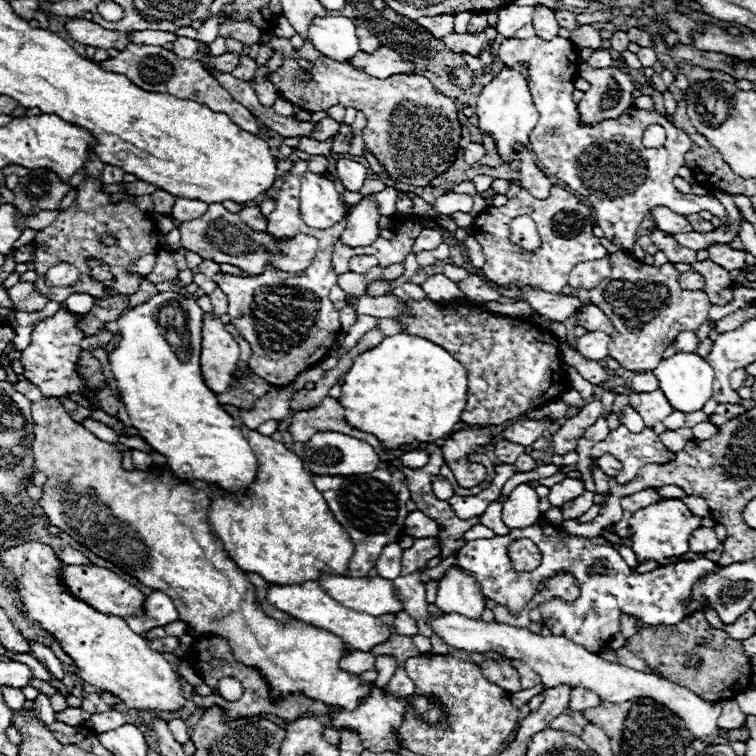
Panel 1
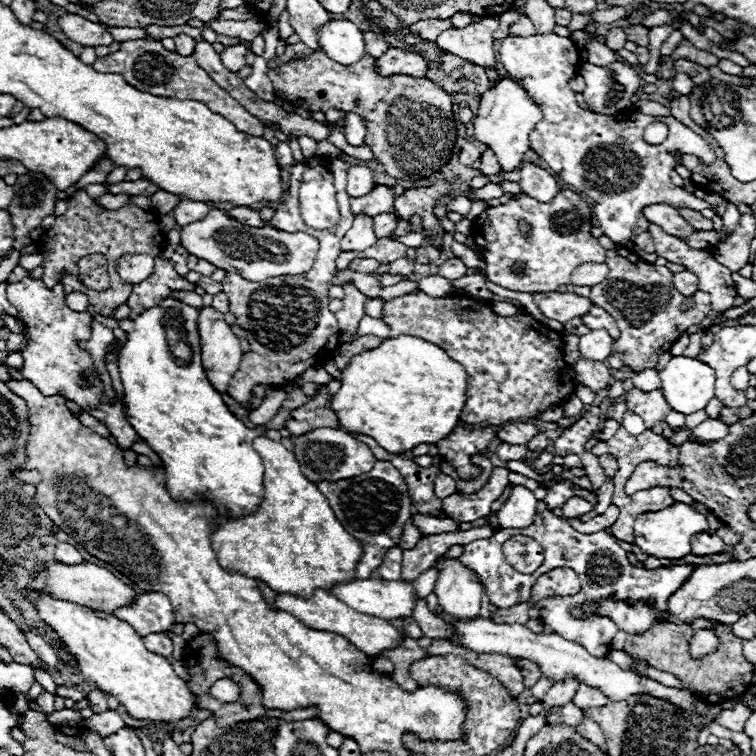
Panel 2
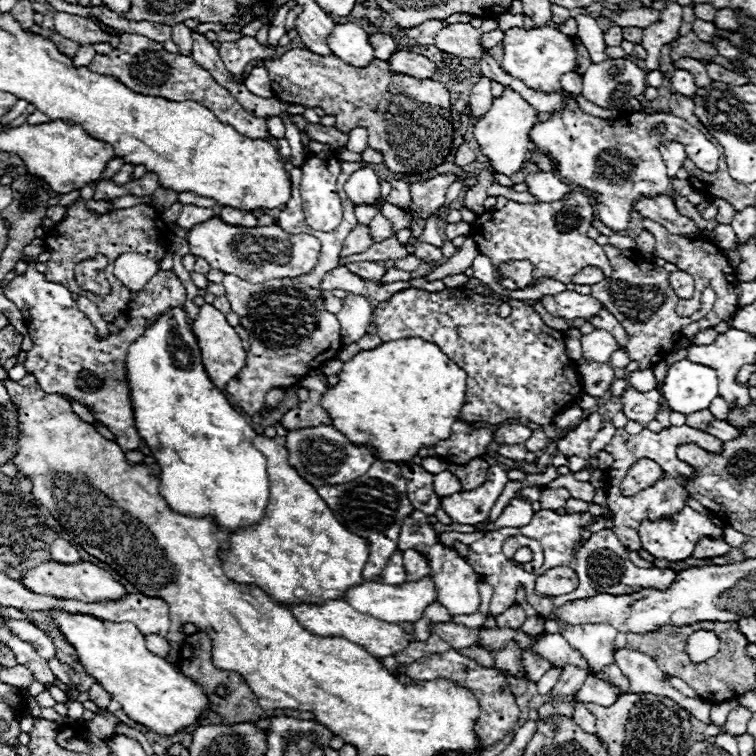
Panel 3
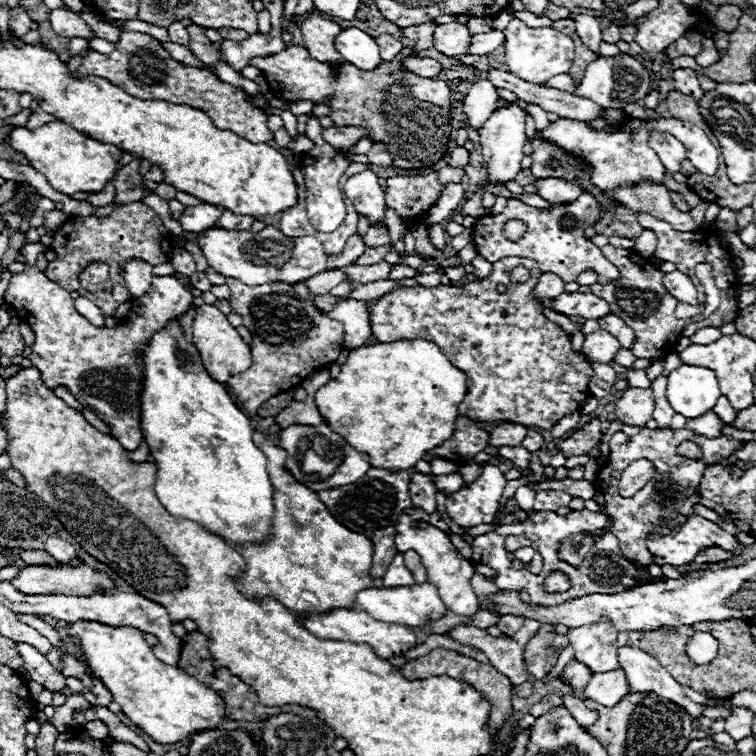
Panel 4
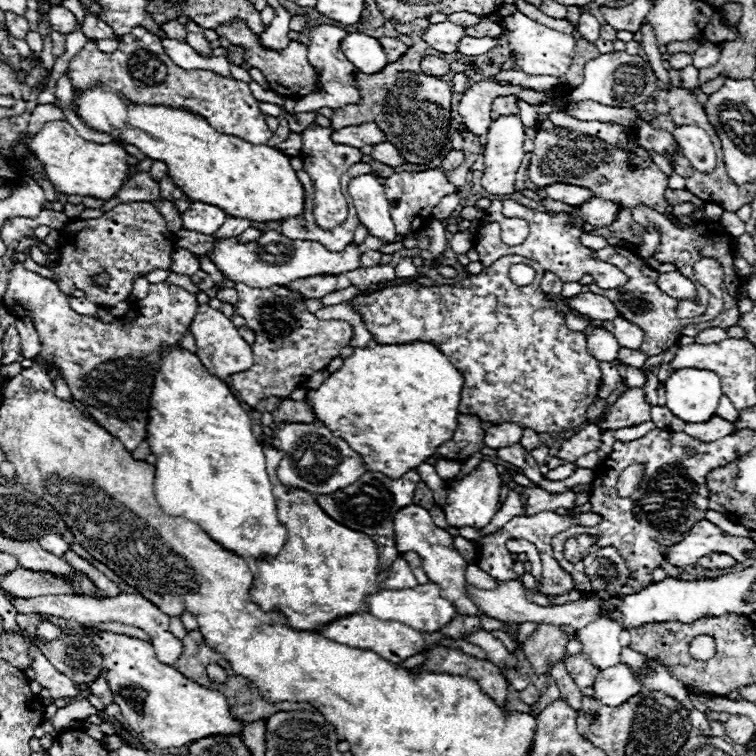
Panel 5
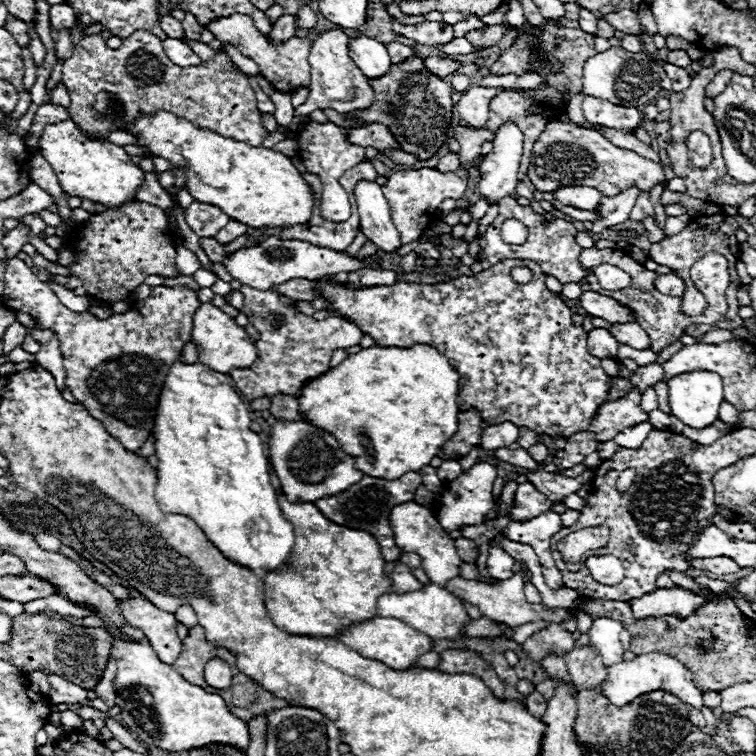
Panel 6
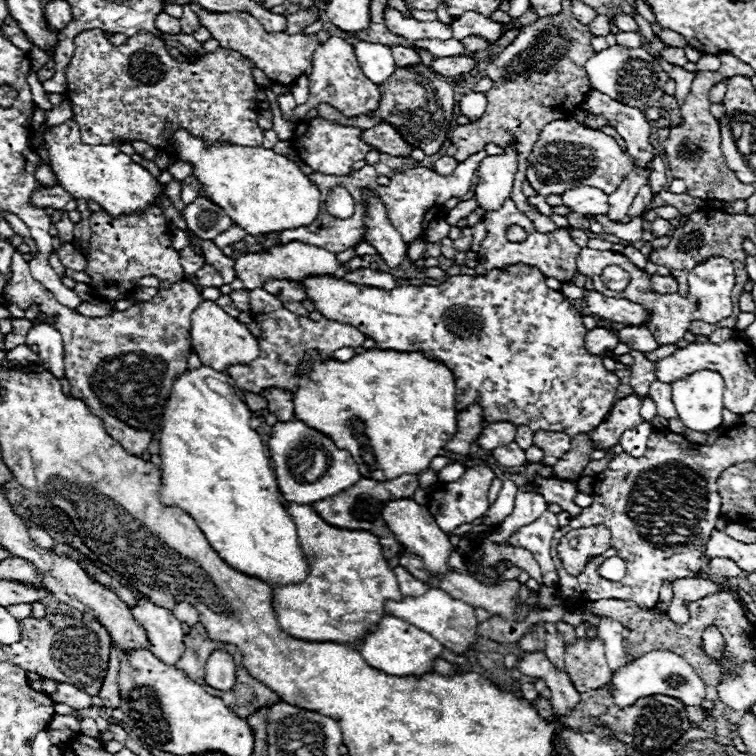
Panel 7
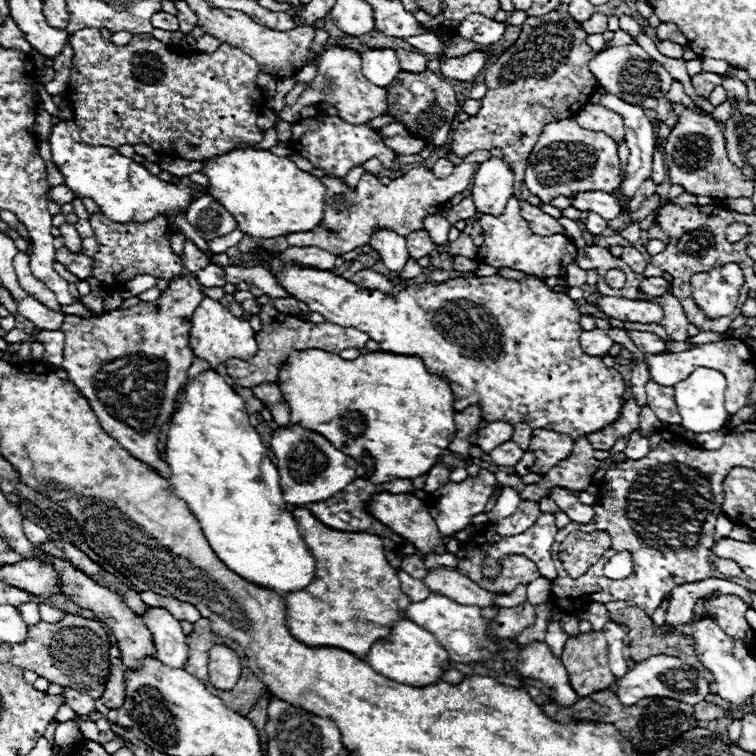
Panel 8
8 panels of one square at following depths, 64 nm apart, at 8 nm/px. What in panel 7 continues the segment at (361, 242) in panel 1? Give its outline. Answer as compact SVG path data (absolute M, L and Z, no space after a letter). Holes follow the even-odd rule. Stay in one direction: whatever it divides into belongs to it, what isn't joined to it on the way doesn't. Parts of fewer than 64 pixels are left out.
M290 242L290 244L282 244L282 246L272 246L268 248L268 252L264 254L242 254L236 260L236 272L238 278L244 282L246 290L256 290L262 288L262 282L266 278L278 278L278 280L298 280L310 274L334 274L338 270L338 262L336 262L336 254L318 248L318 246L310 246L310 244L302 244L302 242Z

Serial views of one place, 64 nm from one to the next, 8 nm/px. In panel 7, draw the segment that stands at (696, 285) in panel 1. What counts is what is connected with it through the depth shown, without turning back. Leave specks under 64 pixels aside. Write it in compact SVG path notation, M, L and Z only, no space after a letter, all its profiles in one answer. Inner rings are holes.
M652 276L650 286L658 294L676 294L676 290L678 290L676 278L672 278L672 276Z

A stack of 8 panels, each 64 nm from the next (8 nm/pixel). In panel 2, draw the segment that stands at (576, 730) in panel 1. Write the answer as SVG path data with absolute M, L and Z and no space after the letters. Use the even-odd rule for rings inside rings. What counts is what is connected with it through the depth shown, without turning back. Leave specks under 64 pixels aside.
M572 702L560 706L558 710L554 710L554 712L550 712L550 714L546 716L546 722L548 722L548 724L566 722L566 724L570 724L570 726L574 726L574 728L580 724L580 720L582 720L582 710L580 710L578 706L572 706Z

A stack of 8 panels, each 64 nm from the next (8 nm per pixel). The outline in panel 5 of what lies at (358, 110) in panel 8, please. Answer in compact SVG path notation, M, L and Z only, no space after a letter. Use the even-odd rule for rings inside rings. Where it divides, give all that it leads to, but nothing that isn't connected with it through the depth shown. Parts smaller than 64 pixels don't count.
M322 24L322 26L312 26L308 36L310 36L308 62L312 62L312 66L316 70L316 78L320 78L320 90L316 90L316 94L308 94L308 98L300 98L296 102L292 114L318 112L320 108L338 110L340 106L360 102L360 92L356 88L356 72L358 70L352 66L352 62L348 62L348 58L344 56L342 48L340 48L340 42L346 38L346 30L342 30L338 26Z

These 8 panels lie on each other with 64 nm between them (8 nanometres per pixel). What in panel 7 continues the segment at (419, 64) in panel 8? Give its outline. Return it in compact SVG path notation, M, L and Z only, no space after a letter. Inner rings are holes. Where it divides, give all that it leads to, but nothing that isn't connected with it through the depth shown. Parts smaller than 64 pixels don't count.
M392 46L392 56L396 58L398 66L416 66L422 62L420 54L414 48L404 48L404 46Z

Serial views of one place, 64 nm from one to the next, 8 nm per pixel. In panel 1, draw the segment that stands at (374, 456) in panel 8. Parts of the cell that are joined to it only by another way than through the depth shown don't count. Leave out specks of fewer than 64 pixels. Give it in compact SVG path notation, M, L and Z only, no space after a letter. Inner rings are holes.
M396 334L386 336L382 344L356 358L352 368L344 376L342 394L338 402L340 406L344 406L348 426L374 434L388 450L398 450L404 444L434 442L438 438L446 438L460 422L460 414L466 406L466 388L468 380L464 366L454 360L442 346L420 336Z

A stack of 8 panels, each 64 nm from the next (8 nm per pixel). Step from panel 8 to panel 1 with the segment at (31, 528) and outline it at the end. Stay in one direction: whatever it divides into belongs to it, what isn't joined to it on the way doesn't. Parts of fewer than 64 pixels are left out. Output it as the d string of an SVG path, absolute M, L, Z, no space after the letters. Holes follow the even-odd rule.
M68 546L60 552L58 558L60 558L64 564L80 564L80 562L90 564L90 560L88 560L82 552L78 552L78 550L74 550L74 548L68 548Z

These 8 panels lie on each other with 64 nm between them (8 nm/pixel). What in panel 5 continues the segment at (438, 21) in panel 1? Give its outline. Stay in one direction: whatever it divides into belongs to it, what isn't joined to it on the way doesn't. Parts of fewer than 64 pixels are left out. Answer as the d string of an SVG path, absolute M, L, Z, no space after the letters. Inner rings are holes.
M418 18L412 22L408 22L407 24L400 24L395 20L391 20L394 27L398 32L404 34L412 39L413 45L408 48L408 52L398 60L398 62L392 62L392 64L388 64L382 72L378 72L378 74L362 74L362 72L358 72L358 86L360 86L360 94L362 94L362 102L360 104L356 104L356 106L344 106L344 108L340 108L336 114L334 114L334 130L340 130L340 128L344 128L344 126L348 126L348 124L364 124L364 122L376 122L382 130L384 130L384 134L388 136L388 142L392 142L398 150L402 150L400 154L408 160L408 162L412 162L412 164L428 164L432 158L436 158L440 152L442 152L442 148L444 148L444 144L448 142L448 126L450 126L450 98L452 98L452 90L442 90L442 98L440 98L440 78L434 78L434 76L426 76L426 74L422 74L422 70L420 70L420 60L424 58L424 50L428 48L428 44L426 42L422 42L420 40L420 36L422 36L422 32L424 32L428 26L430 25L428 19L426 18ZM424 108L428 108L428 110L440 110L440 112L402 112L402 110L424 110Z

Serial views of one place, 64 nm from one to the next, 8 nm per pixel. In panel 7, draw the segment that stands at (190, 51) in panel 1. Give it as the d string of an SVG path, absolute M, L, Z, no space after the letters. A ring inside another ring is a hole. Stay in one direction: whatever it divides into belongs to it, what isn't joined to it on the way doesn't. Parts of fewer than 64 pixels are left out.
M160 12L156 16L156 28L160 32L166 32L166 34L180 34L180 20L166 14L166 12Z

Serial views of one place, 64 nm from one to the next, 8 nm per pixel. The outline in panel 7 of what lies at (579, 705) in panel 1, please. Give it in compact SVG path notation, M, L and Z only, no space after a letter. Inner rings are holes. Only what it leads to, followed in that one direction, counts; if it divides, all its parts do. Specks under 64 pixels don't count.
M656 650L656 652L644 654L636 660L632 660L630 664L626 664L624 668L620 668L618 672L614 672L612 682L608 684L608 690L620 708L630 706L638 698L652 696L652 694L668 694L672 698L680 698L680 702L684 702L686 706L700 706L706 696L706 686L696 676L692 666L686 664L680 656L666 652L666 650Z

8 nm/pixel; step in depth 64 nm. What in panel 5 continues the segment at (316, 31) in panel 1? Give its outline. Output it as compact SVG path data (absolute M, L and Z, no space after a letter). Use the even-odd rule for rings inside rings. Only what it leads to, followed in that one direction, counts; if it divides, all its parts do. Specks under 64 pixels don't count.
M362 32L348 34L342 42L342 52L364 74L376 74L388 64L380 42Z

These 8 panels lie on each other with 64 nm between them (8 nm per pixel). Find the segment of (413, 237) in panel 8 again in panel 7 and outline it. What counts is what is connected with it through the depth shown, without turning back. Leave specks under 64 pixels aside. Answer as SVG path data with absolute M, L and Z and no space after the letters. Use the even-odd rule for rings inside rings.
M418 236L414 242L408 244L408 252L406 254L408 254L408 260L410 262L416 262L418 258L424 256L424 252L426 252L426 244L424 242L426 242L426 238L424 236Z

